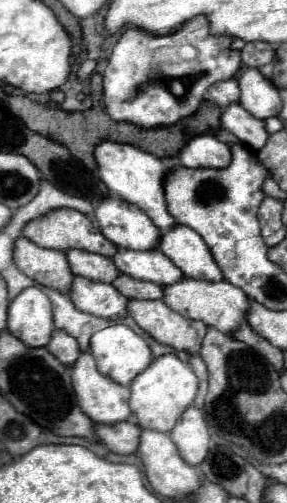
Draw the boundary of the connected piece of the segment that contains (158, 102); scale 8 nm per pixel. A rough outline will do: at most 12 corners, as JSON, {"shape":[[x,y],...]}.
{"shape":[[203,16],[122,33],[103,72],[113,120],[171,126],[241,54]]}

